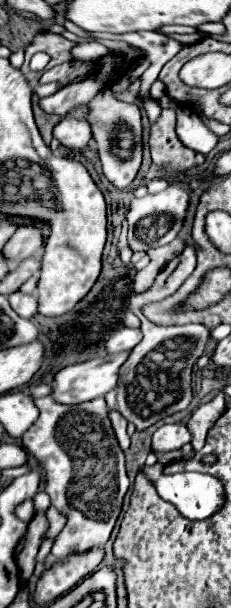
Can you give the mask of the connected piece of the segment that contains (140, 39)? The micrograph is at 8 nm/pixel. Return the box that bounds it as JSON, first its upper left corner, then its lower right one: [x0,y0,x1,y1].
[90,32,184,92]

